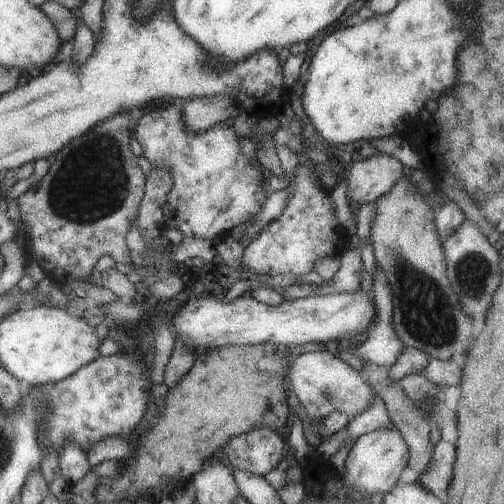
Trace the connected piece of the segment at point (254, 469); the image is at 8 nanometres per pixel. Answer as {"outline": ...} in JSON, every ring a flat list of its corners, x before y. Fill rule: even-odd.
{"outline":[[260,427,232,437,224,448,235,469,263,477,284,458,284,440,274,429]]}

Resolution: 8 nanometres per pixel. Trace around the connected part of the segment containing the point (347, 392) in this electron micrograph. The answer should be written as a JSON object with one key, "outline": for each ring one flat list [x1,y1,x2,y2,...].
{"outline":[[327,350,309,351,294,357,287,378,293,399,302,406,304,418,310,418,306,420,309,424,332,413,342,413,353,420,374,404,376,394,362,372]]}

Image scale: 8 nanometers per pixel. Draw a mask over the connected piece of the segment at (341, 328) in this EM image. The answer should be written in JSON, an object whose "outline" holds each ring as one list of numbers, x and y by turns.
{"outline":[[361,289,353,293,338,293,333,295,315,295,303,299,286,300,278,306,270,306,256,300,252,294,244,294,226,302,214,295,201,295,200,298,190,298,186,304,178,308,173,317,175,340,180,341,191,353,198,356,213,348,222,348,230,344,284,344,289,349,306,344,306,342,321,342,339,340,346,344,343,336,351,335,353,342,366,335,367,328,375,317,374,301,370,302,366,293]]}

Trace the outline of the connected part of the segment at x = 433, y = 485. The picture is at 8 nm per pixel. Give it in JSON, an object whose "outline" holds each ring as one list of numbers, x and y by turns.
{"outline":[[441,440,433,446,432,458,425,472,421,472,417,478,428,492,446,492,452,482,454,462,456,462,456,448,454,444]]}

